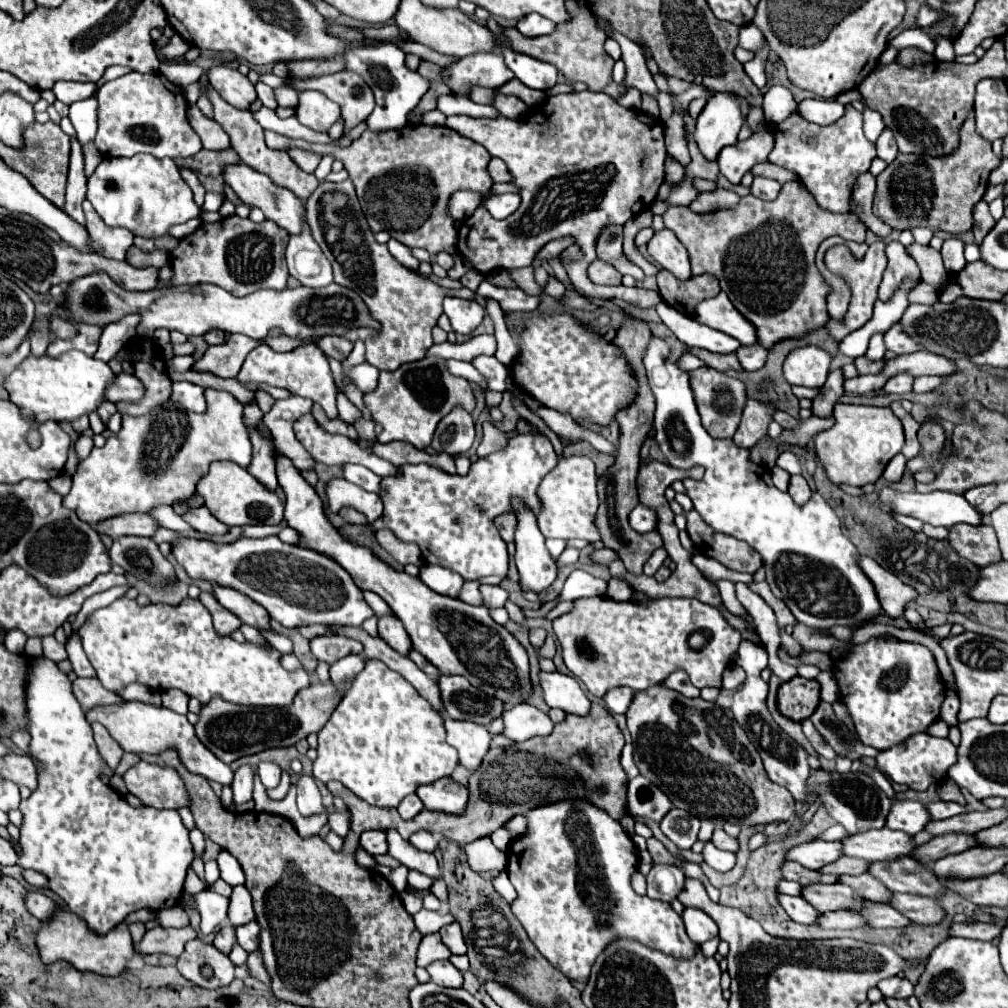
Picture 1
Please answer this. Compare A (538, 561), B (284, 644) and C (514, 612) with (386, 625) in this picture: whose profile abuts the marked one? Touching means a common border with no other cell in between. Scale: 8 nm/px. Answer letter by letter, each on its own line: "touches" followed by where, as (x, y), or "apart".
A: apart
B: apart
C: apart

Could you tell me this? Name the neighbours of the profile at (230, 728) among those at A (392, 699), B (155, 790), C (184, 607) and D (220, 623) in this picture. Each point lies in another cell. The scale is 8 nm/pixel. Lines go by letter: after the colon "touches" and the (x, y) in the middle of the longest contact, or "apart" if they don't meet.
A: touches (330, 715)
B: apart
C: touches (258, 706)
D: apart

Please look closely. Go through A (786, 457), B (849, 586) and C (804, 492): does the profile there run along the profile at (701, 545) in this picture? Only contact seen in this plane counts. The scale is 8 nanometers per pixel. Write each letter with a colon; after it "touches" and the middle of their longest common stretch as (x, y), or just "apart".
A: apart
B: touches (728, 534)
C: apart

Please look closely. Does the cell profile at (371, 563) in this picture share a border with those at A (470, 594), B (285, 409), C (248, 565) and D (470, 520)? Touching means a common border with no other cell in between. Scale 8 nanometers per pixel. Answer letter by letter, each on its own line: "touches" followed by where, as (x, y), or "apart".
A: touches (468, 602)
B: touches (288, 458)
C: touches (335, 561)
D: touches (351, 542)

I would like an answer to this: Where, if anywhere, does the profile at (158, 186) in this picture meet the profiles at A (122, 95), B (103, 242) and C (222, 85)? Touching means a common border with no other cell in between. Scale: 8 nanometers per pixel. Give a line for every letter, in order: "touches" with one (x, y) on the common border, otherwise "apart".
A: touches (140, 153)
B: touches (104, 221)
C: apart

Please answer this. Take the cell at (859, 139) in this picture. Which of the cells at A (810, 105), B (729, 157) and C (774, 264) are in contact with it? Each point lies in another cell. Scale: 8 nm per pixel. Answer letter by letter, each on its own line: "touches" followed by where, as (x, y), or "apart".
A: touches (820, 124)
B: touches (773, 146)
C: touches (817, 202)

